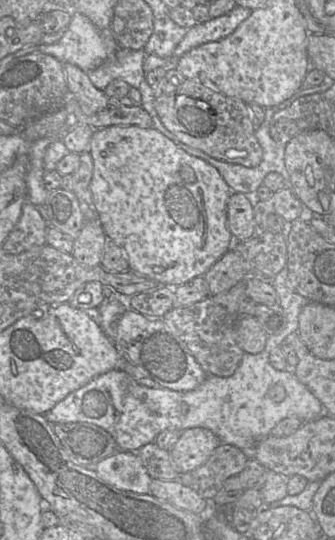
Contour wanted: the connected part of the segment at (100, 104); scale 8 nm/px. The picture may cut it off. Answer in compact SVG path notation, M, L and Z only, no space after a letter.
M70 63L64 64L64 70L67 91L74 95L85 114L96 114L109 107L109 98L93 85L87 72Z

